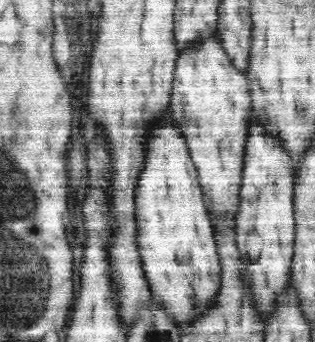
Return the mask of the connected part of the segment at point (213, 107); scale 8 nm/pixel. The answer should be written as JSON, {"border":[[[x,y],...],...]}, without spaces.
{"border":[[[217,35],[184,51],[178,54],[174,72],[171,120],[187,141],[214,232],[217,229],[221,232],[222,222],[235,220],[238,213],[246,140],[253,116],[250,82],[246,73],[239,72],[232,64]]]}

